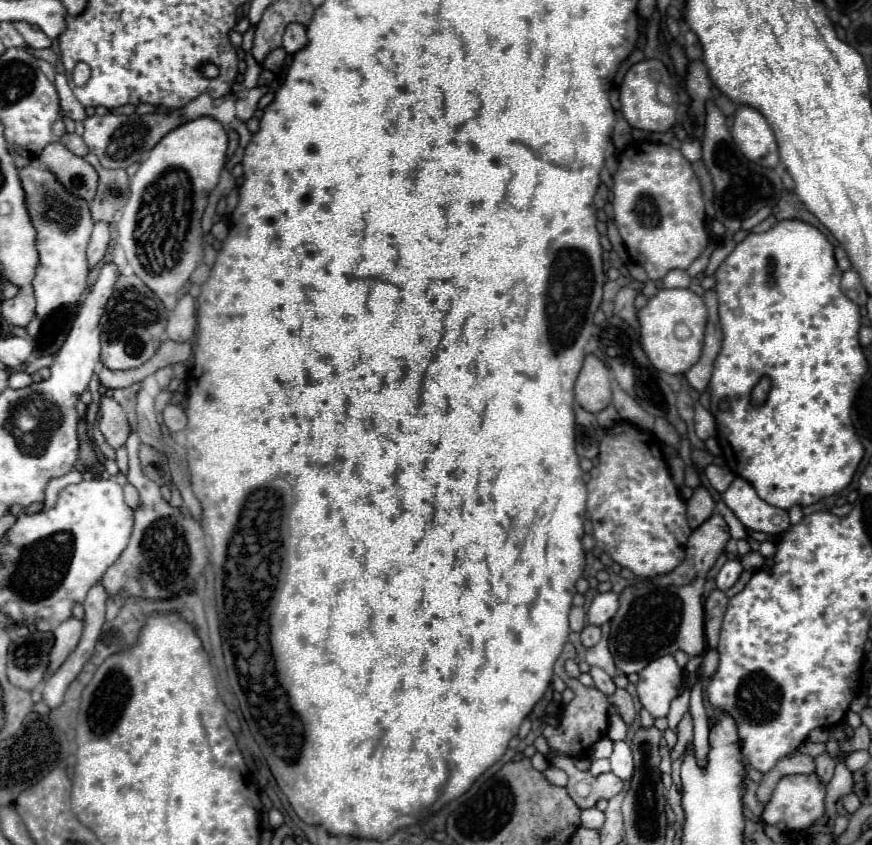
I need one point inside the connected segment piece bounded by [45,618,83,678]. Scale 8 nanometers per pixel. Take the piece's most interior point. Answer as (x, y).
(67, 635)

